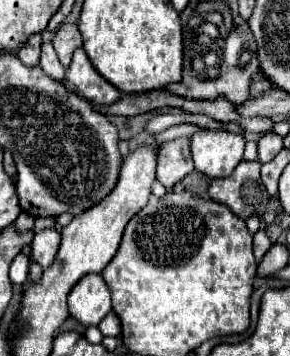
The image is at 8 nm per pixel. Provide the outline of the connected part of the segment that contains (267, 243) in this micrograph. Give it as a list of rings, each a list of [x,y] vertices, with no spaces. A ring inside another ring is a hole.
[[[260,229],[256,235],[254,235],[254,255],[258,261],[262,261],[262,257],[266,255],[266,251],[272,247],[274,243],[270,241],[270,237],[266,235],[264,229]]]

